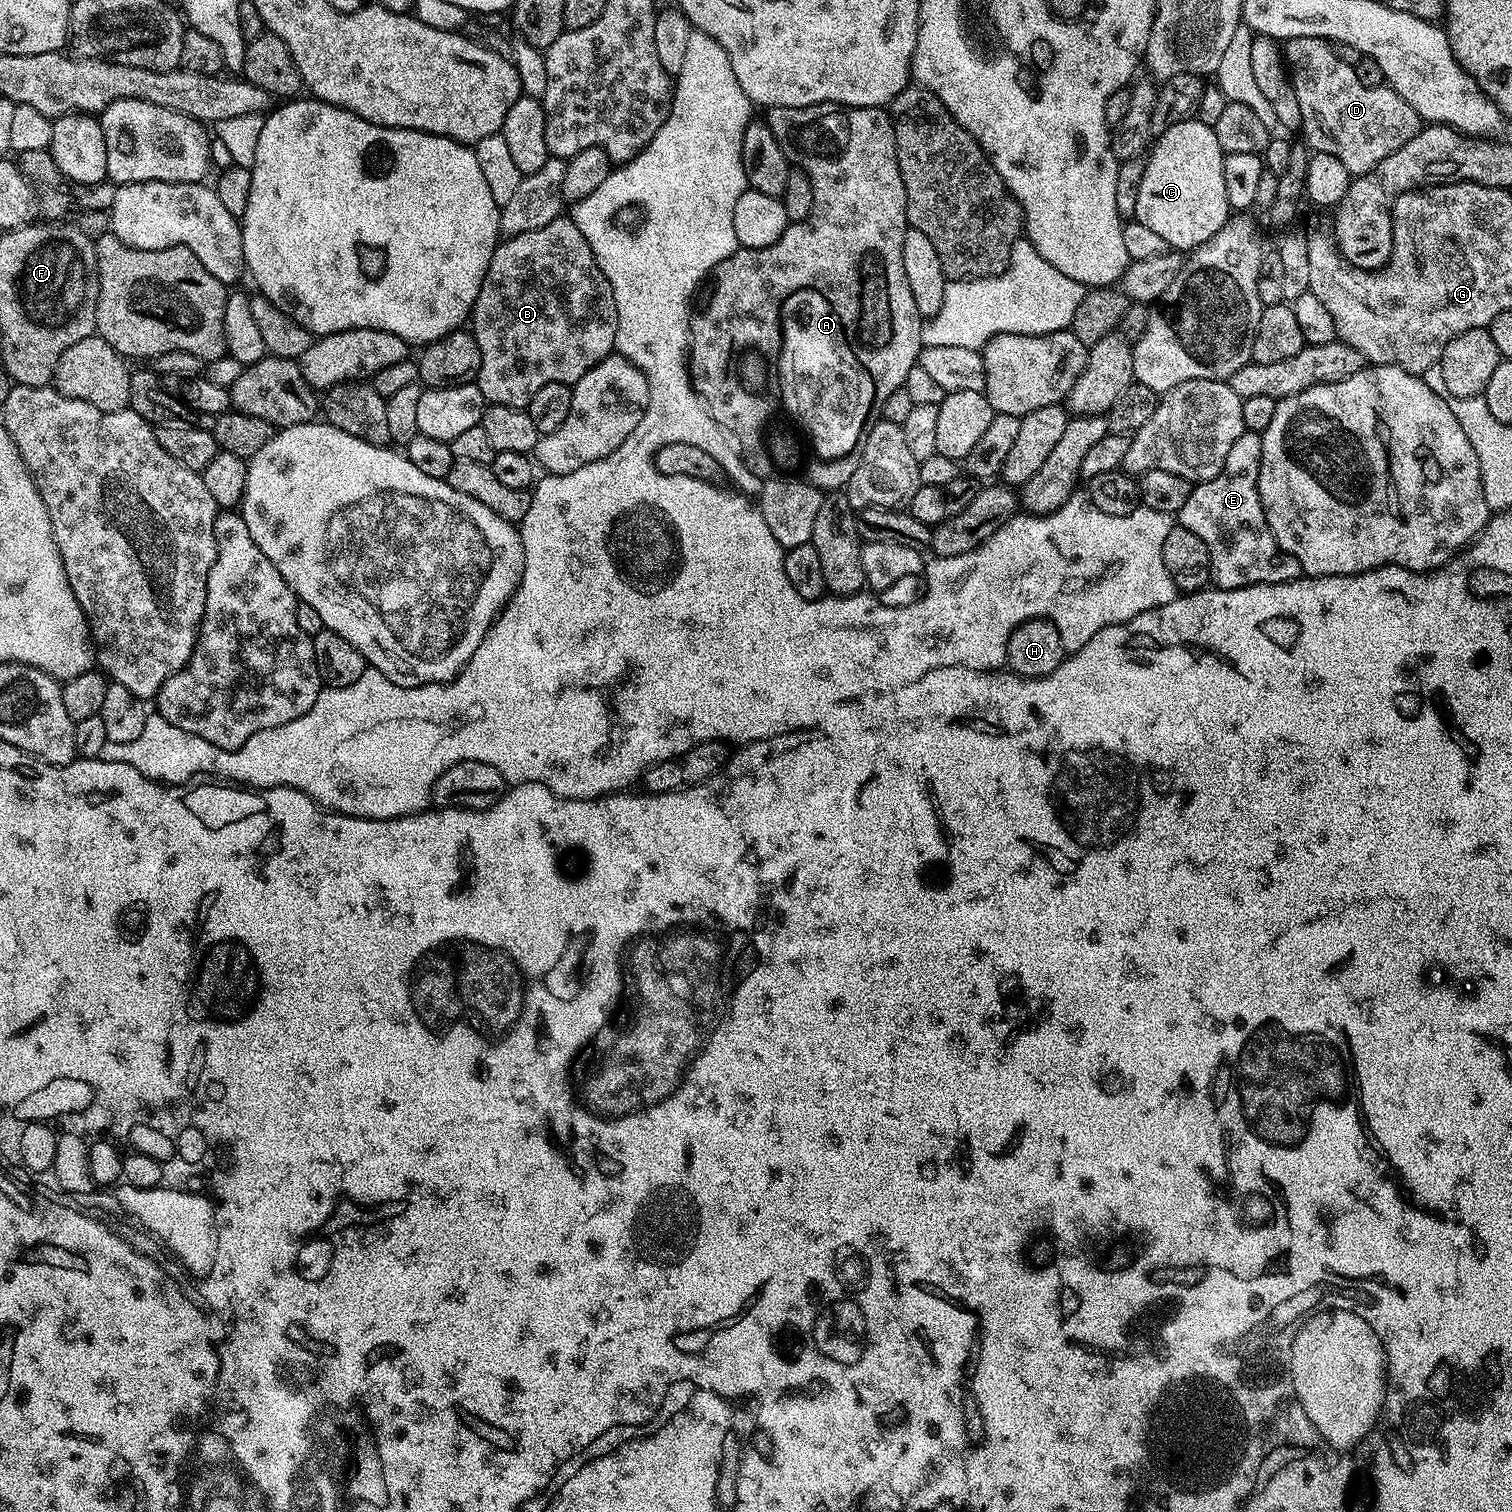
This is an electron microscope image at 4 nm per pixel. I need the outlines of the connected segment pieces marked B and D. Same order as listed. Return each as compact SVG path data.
M562 214L554 218L554 222L542 226L542 230L501 239L472 307L470 331L478 342L478 350L482 350L482 366L474 383L480 387L488 404L511 408L527 409L530 398L534 398L542 386L550 386L550 382L571 386L586 374L586 370L613 355L618 334L614 290L576 223Z
M1290 38L1282 44L1283 59L1298 98L1302 140L1312 152L1334 154L1354 178L1364 176L1382 158L1406 146L1422 127L1419 114L1393 88L1371 88L1358 82L1353 65L1334 54L1332 44L1318 38Z

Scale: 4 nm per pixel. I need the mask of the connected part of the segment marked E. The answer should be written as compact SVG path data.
M1244 431L1230 454L1226 454L1222 470L1214 478L1199 481L1178 514L1179 527L1198 534L1206 542L1206 550L1210 550L1211 583L1215 587L1245 588L1301 579L1298 558L1280 549L1266 522L1258 494L1261 462L1261 433Z

